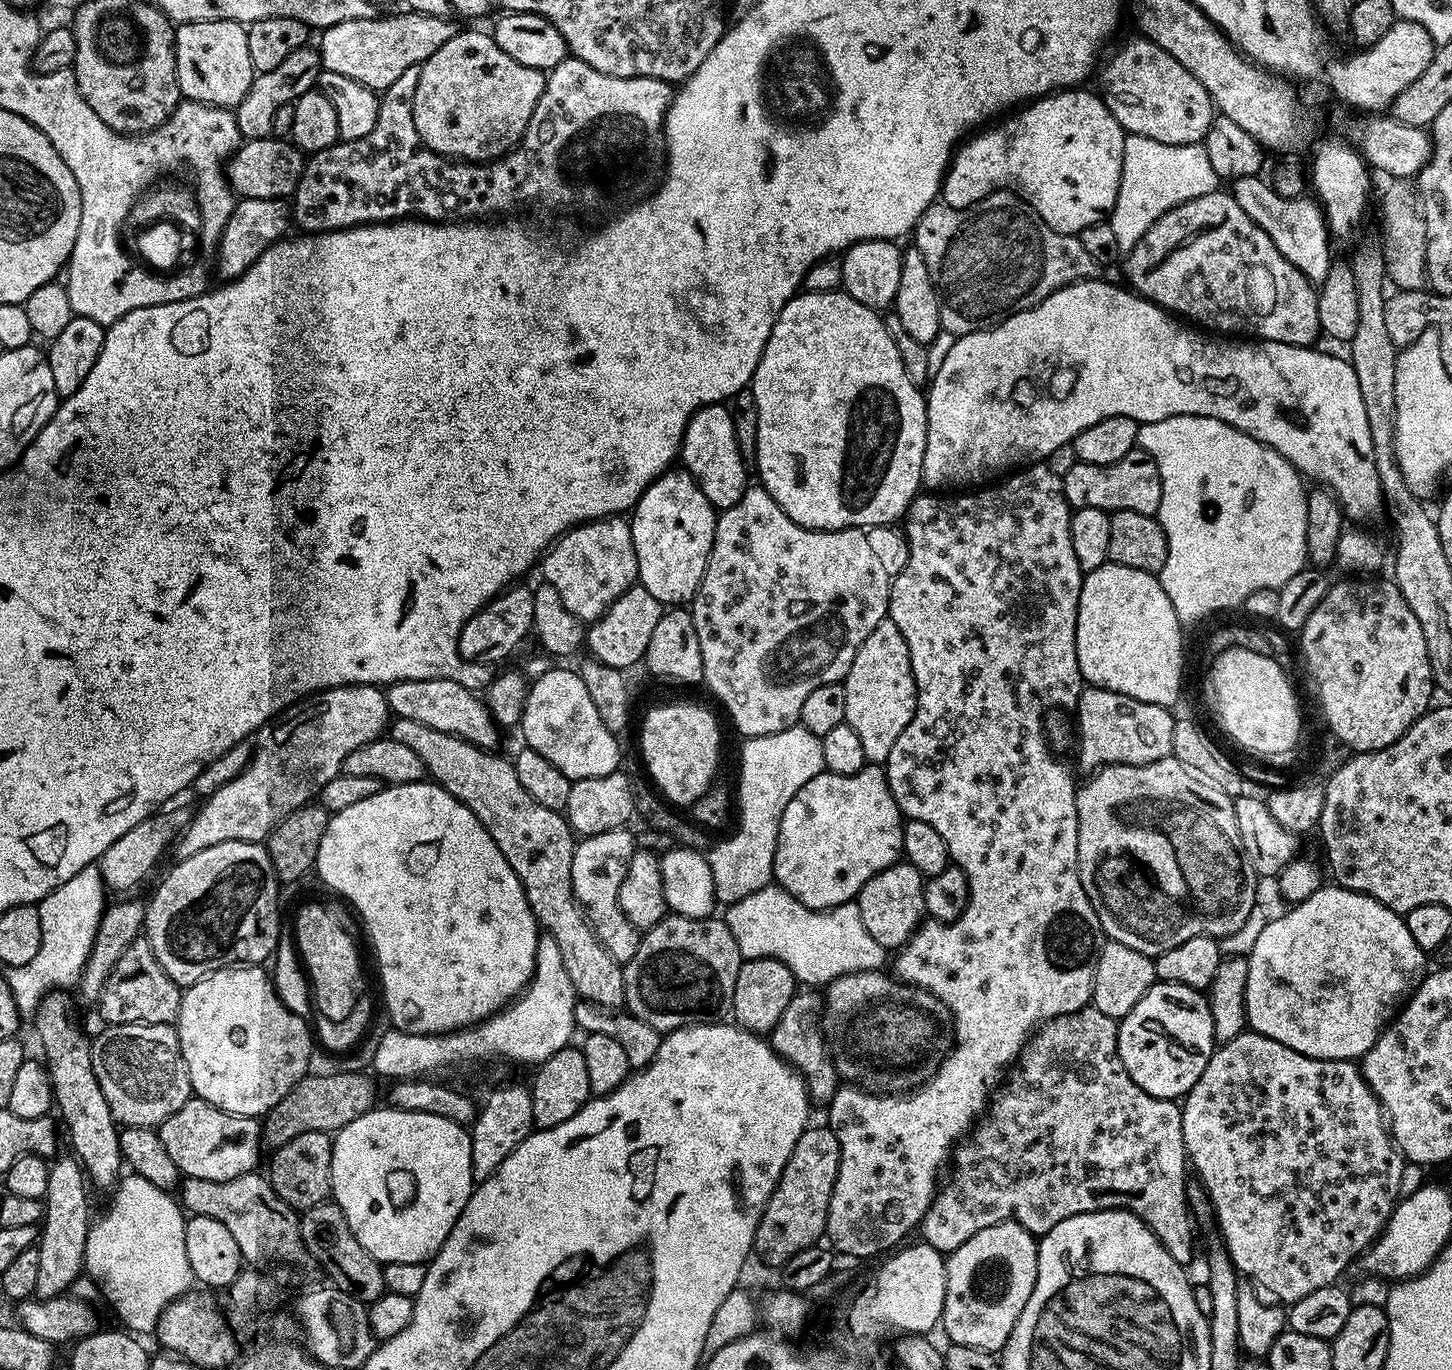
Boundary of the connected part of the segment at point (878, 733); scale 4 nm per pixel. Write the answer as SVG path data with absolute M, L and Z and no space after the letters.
M886 618L874 626L866 642L862 642L842 683L846 694L844 723L858 734L868 764L883 765L890 758L894 742L898 742L898 734L910 726L910 718L914 718L916 709L916 683L910 666L910 650L906 638L902 638L892 620Z

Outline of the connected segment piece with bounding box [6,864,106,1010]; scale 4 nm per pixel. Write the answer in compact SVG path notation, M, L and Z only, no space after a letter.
M87 864L82 870L78 870L78 874L74 874L74 878L70 878L70 882L62 882L62 886L58 886L50 894L46 894L46 898L40 900L38 907L42 918L42 946L38 946L38 954L34 954L29 964L21 968L7 969L6 972L8 985L14 994L14 1002L19 1004L21 1009L31 1009L50 992L72 990L79 985L80 973L90 958L98 926L104 917L106 907L104 896L106 897L106 889L104 880L100 877L99 867L96 864Z

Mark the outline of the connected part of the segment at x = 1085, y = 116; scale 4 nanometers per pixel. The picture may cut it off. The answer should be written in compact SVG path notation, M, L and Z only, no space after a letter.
M1061 90L1042 96L1012 114L1017 116L1009 115L1009 120L1001 128L985 127L969 135L957 147L944 174L943 203L955 208L968 208L985 200L992 192L1007 190L1025 200L1046 226L1059 232L1078 234L1086 230L1086 226L1101 223L1111 213L1118 198L1126 133L1095 91L1080 91L1084 90Z

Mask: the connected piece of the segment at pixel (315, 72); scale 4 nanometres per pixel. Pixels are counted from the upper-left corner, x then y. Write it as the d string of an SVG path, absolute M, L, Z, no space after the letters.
M305 46L289 54L275 70L257 72L253 75L250 90L246 90L246 98L237 104L234 111L238 130L244 140L267 140L273 135L272 123L278 106L295 104L298 97L317 87L322 65L319 51L315 47Z

